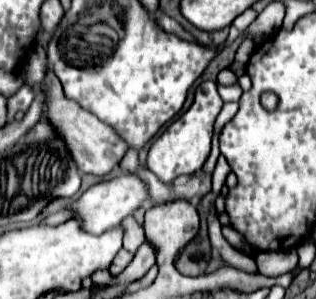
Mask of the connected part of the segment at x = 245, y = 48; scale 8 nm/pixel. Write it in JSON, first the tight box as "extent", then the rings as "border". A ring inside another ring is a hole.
{"extent":[235,39,253,63],"border":[[[245,39],[241,45],[239,45],[239,49],[237,49],[237,53],[235,53],[235,61],[239,61],[239,63],[247,63],[249,61],[249,57],[251,57],[251,53],[253,53],[253,39]]]}

